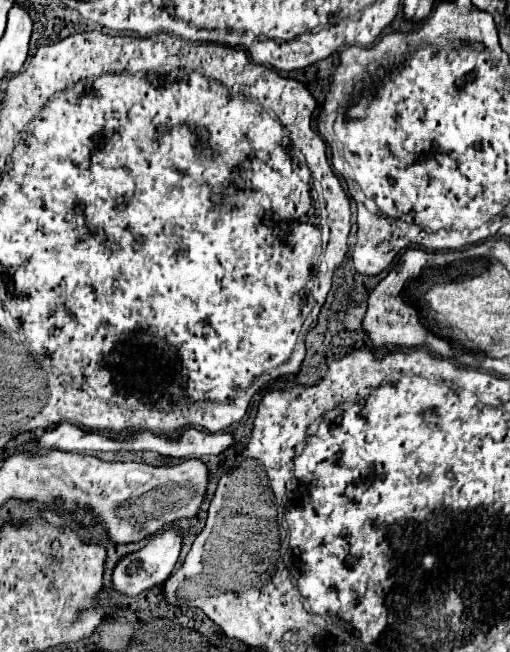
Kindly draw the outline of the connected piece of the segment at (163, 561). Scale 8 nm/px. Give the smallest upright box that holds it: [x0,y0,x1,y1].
[112,528,182,596]

